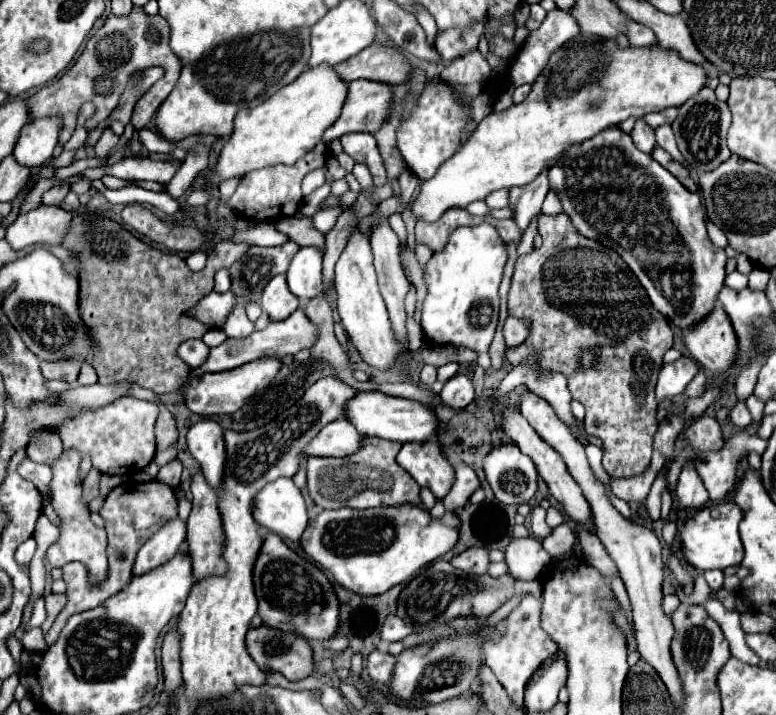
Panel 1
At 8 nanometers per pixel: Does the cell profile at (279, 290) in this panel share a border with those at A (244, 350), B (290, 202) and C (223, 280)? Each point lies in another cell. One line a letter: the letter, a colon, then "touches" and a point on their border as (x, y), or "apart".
A: touches (287, 317)
B: apart
C: apart

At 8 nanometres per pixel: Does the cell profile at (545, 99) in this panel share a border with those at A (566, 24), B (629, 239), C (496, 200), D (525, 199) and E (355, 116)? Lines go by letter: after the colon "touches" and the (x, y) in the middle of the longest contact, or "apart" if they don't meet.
A: touches (550, 54)
B: touches (581, 141)
C: touches (495, 191)
D: touches (528, 182)
E: apart

